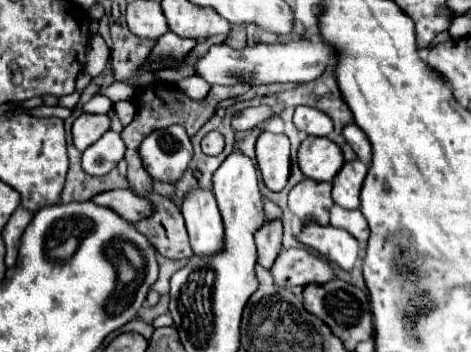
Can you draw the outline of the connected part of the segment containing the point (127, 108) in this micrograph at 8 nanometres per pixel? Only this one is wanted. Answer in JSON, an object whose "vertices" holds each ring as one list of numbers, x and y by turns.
{"vertices":[[119,101,114,104,114,110,121,123,126,126,130,124,136,113,136,106,132,101]]}

